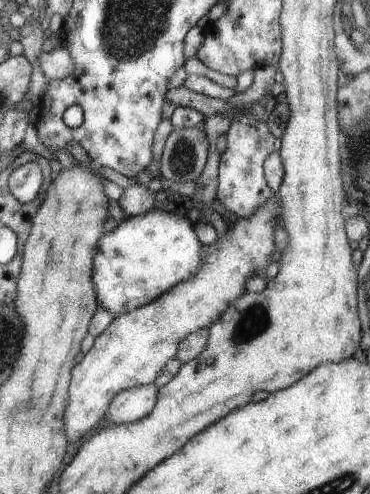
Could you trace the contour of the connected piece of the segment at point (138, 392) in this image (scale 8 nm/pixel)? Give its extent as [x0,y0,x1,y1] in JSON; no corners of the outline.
[104,382,157,425]

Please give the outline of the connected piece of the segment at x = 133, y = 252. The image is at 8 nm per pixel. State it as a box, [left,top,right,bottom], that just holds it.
[92,208,204,317]

